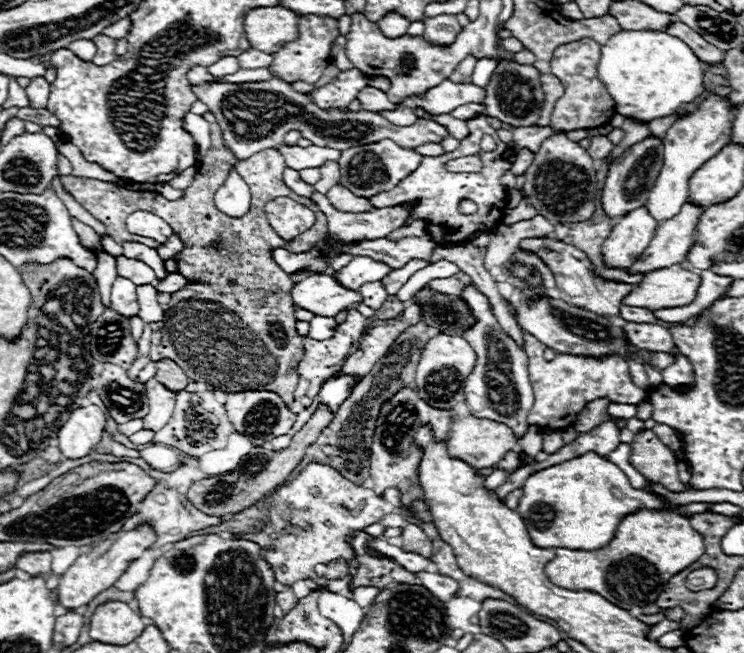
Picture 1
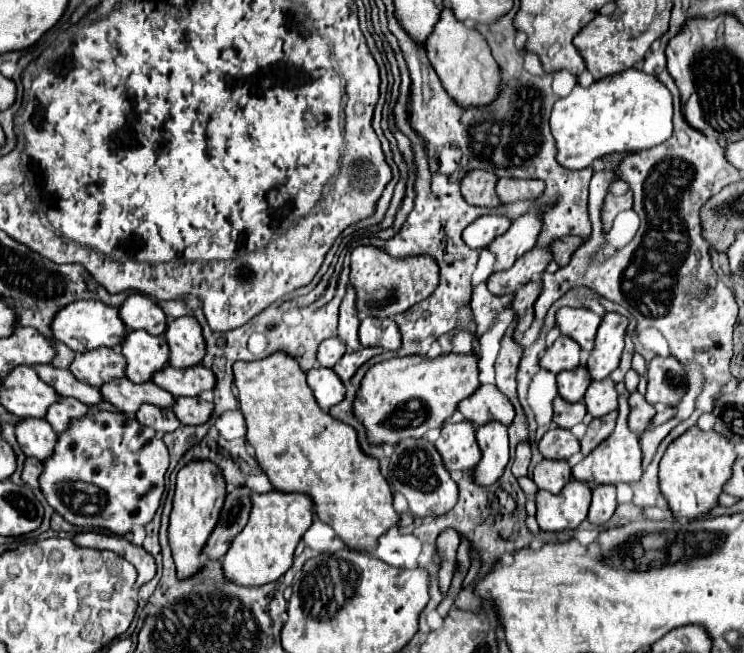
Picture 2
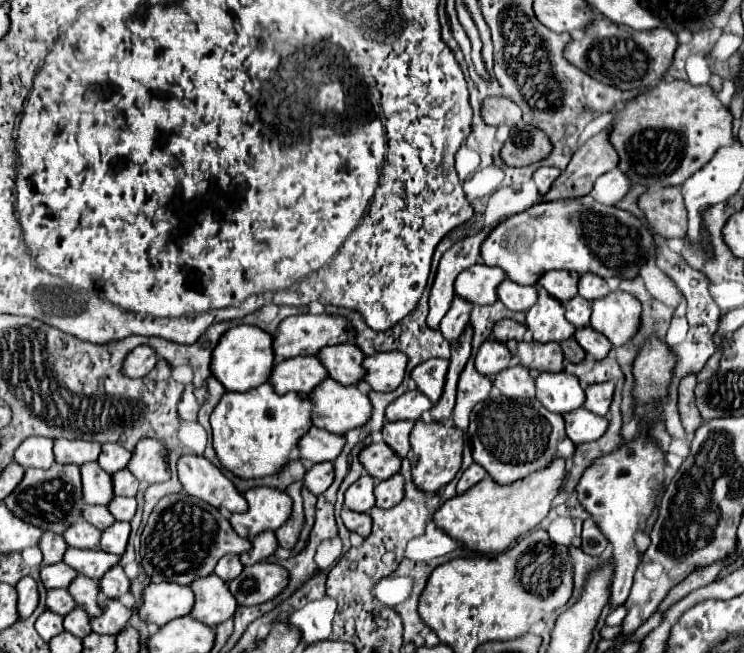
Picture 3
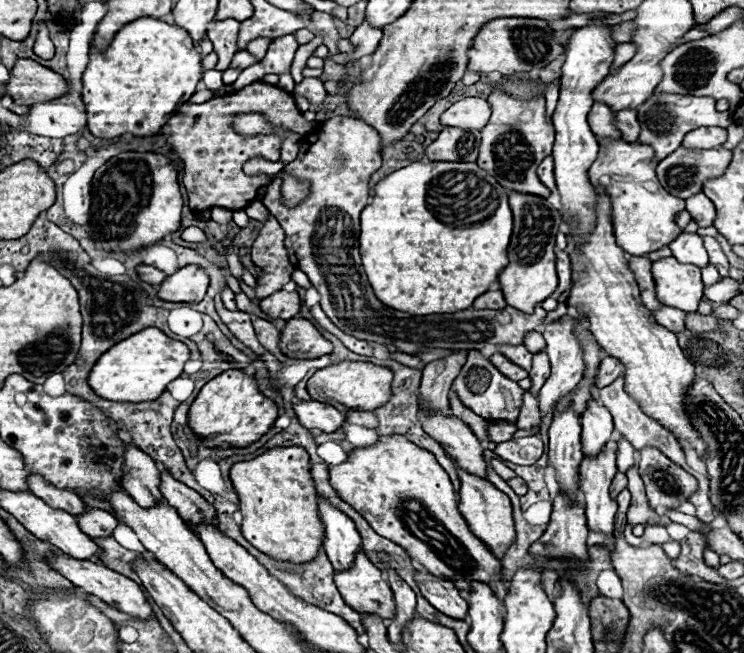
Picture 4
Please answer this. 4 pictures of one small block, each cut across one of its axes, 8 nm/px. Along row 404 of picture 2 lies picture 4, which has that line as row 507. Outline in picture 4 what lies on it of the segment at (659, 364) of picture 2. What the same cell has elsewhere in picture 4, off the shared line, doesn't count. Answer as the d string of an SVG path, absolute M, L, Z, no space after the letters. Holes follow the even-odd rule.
M646 446L636 452L638 472L646 486L652 508L678 508L696 492L696 480L680 466L674 466L658 448Z

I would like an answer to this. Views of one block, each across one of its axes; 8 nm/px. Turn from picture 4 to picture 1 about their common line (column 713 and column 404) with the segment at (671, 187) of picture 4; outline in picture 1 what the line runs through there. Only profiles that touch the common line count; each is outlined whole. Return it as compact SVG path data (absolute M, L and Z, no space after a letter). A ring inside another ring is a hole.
M382 140L382 142L374 142L374 144L366 144L366 146L348 148L342 152L338 162L340 162L342 186L348 188L352 194L370 198L372 194L380 194L380 192L386 192L386 190L392 190L394 186L398 186L398 182L402 182L402 178L406 178L420 166L422 154L400 148L398 144L394 144L390 140Z

